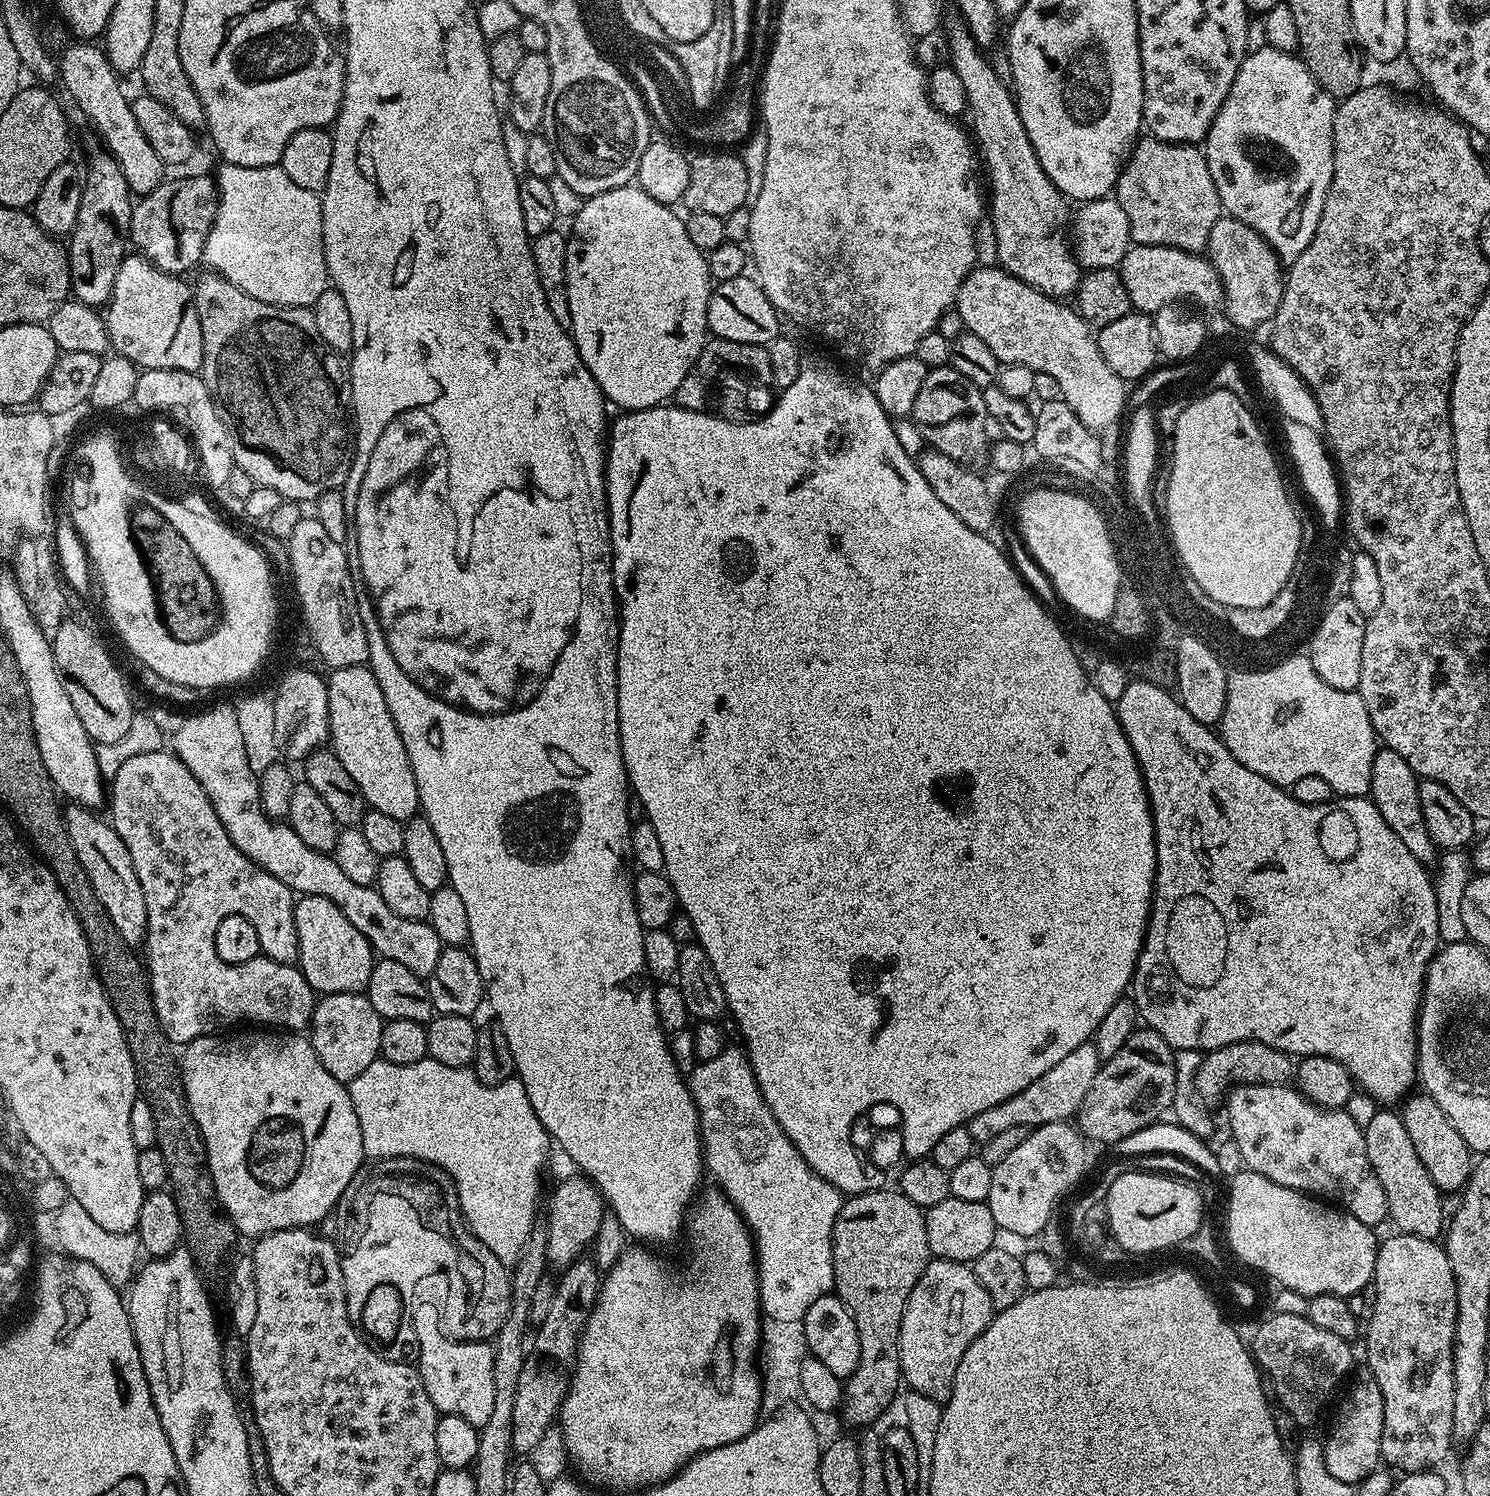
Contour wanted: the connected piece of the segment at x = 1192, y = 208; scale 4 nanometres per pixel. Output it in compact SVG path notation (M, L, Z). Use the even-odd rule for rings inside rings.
M1151 134L1137 139L1132 155L1116 180L1114 198L1122 210L1126 210L1135 243L1170 246L1197 254L1207 249L1210 230L1214 230L1214 222L1218 222L1222 215L1218 190L1214 186L1214 178L1210 178L1210 166L1203 151L1194 144L1171 144Z

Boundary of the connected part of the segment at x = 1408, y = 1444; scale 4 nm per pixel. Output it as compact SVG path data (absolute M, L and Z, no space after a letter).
M1395 1234L1379 1241L1374 1262L1371 1291L1376 1291L1376 1300L1371 1301L1370 1315L1366 1320L1366 1335L1363 1337L1364 1348L1368 1351L1368 1368L1371 1379L1375 1380L1378 1390L1382 1390L1382 1406L1384 1407L1384 1425L1382 1426L1382 1442L1380 1443L1381 1457L1400 1468L1402 1472L1427 1471L1437 1467L1454 1448L1452 1439L1452 1423L1454 1422L1454 1332L1456 1330L1456 1282L1452 1273L1452 1263L1447 1252L1436 1240L1427 1240L1417 1236Z

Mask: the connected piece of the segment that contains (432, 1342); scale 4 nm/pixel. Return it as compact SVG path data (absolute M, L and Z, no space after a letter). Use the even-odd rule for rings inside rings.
M420 1302L415 1305L412 1313L412 1330L415 1339L420 1340L420 1377L426 1386L426 1394L430 1394L430 1402L434 1402L440 1416L457 1416L466 1418L470 1426L479 1430L494 1410L494 1354L493 1345L482 1340L453 1340L442 1327L442 1312L431 1303Z

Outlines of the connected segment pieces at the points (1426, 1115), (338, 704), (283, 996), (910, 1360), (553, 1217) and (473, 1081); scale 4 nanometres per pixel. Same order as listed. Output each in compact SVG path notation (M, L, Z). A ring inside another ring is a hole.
M1409 1095L1403 1101L1404 1109L1399 1109L1398 1115L1404 1120L1406 1130L1410 1134L1410 1142L1414 1142L1414 1151L1426 1166L1434 1186L1444 1194L1459 1193L1472 1176L1474 1153L1462 1138L1462 1134L1458 1134L1458 1130L1454 1130L1450 1118L1446 1118L1442 1106L1438 1106L1438 1102L1434 1102L1434 1098L1430 1095L1419 1095Z
M359 664L334 668L327 673L328 681L328 735L331 751L335 752L338 762L346 766L350 778L358 786L364 796L364 803L373 812L390 814L390 818L407 822L420 812L418 798L418 782L414 778L414 770L410 766L410 758L406 754L406 746L402 742L402 734L398 734L398 726L386 706L386 698L382 694L382 686L372 673L371 667Z
M161 750L154 753L136 754L122 761L114 771L114 775L110 780L110 804L111 800L112 816L110 815L110 823L112 829L118 834L118 838L122 838L122 842L126 842L126 846L130 850L130 858L134 862L134 874L138 874L138 882L142 886L142 894L145 898L148 932L144 936L142 945L142 960L146 965L148 987L152 989L154 1010L158 1014L158 1022L164 1027L164 1034L169 1041L173 1045L183 1046L194 1038L213 1035L218 1031L227 1029L224 1027L230 1024L246 1020L260 1022L262 1024L259 1025L262 1026L275 1026L295 1032L305 1029L312 1018L316 993L306 982L305 976L300 972L299 967L295 966L300 954L300 947L298 946L298 934L296 933L296 923L294 922L294 893L285 884L275 880L269 872L259 868L246 854L242 854L242 850L238 850L238 846L234 846L230 834L226 834L226 830L214 810L211 798L198 782L198 778L194 778L194 774L189 768L171 751ZM230 914L245 916L247 920L254 922L254 930L258 930L260 950L263 954L250 959L249 962L242 963L225 963L218 958L213 946L214 934L218 930L218 922L222 922L222 918L226 918Z
M938 1259L929 1262L902 1314L900 1375L903 1383L913 1392L926 1394L926 1398L948 1400L962 1354L988 1329L993 1315L990 1294L967 1263Z
M583 1174L568 1176L552 1192L548 1200L548 1263L563 1270L574 1263L585 1251L584 1248L593 1243L600 1235L602 1218L606 1215L603 1196L596 1185Z
M378 1058L358 1078L354 1078L348 1084L348 1093L354 1102L354 1114L358 1114L358 1126L362 1130L362 1146L365 1157L372 1160L388 1160L391 1156L413 1156L415 1160L428 1160L437 1164L442 1170L450 1174L452 1181L456 1183L456 1193L460 1199L460 1213L464 1216L464 1222L469 1230L480 1239L489 1250L493 1252L506 1266L515 1264L516 1259L522 1254L526 1242L532 1236L532 1229L537 1227L536 1203L540 1200L540 1175L544 1172L544 1163L548 1160L548 1144L550 1137L548 1131L542 1126L534 1106L530 1106L530 1098L526 1094L526 1086L518 1078L509 1078L501 1084L483 1084L477 1078L475 1071L468 1068L455 1068L446 1066L442 1062L431 1058L425 1058L409 1064L395 1064L389 1060Z

